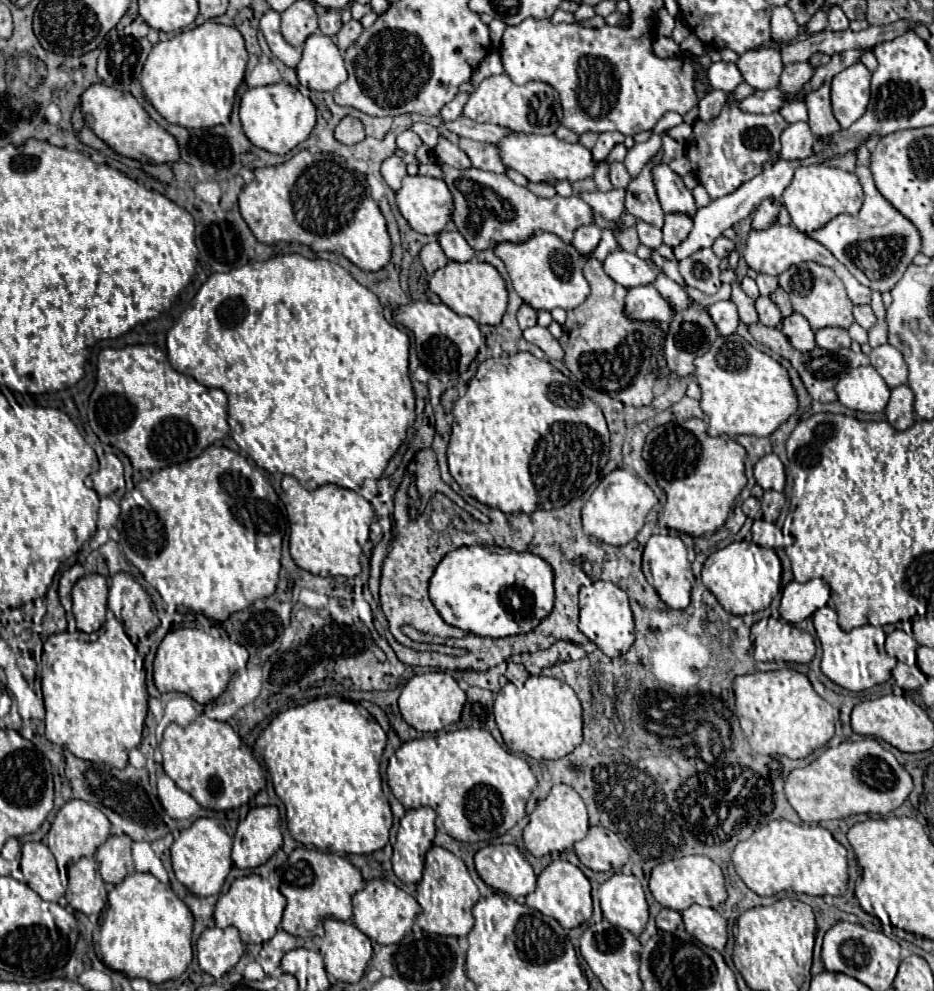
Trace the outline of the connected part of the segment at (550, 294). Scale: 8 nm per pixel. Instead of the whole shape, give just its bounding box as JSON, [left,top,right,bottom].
[495,233,589,311]

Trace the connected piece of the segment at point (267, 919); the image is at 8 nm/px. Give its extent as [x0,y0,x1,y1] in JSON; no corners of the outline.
[213,875,285,943]

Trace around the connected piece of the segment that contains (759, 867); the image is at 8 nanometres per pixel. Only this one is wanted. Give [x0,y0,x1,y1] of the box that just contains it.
[733,819,847,897]

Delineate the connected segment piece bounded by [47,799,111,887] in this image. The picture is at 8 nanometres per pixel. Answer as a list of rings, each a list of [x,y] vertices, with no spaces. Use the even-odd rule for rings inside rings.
[[[71,799],[59,809],[59,813],[55,815],[55,821],[51,823],[51,829],[47,833],[47,845],[57,859],[60,879],[66,880],[67,887],[69,887],[69,867],[77,863],[81,857],[93,857],[97,847],[101,843],[105,843],[105,839],[109,837],[109,831],[111,831],[109,819],[97,807],[93,807],[85,801]]]

